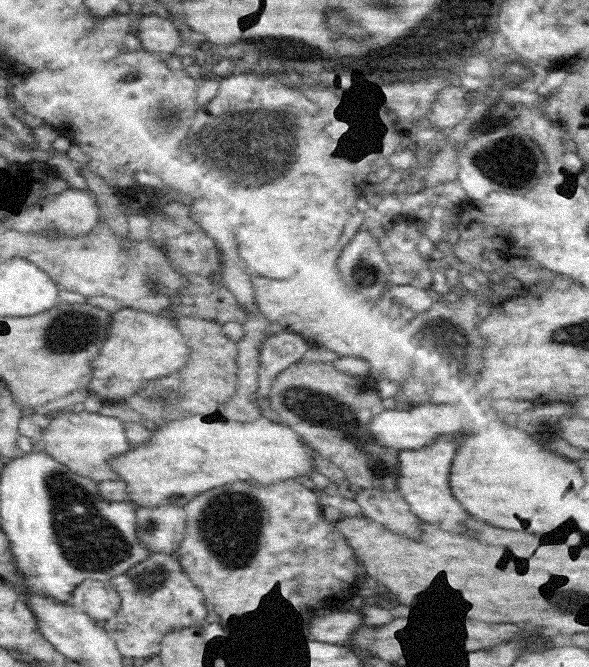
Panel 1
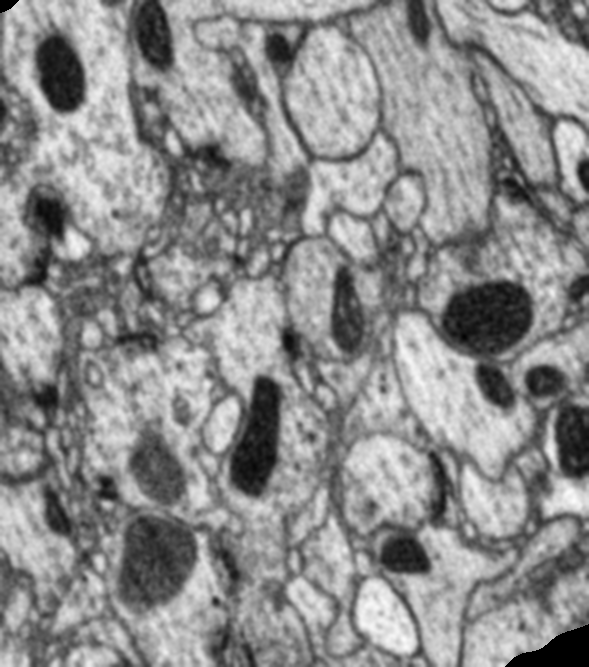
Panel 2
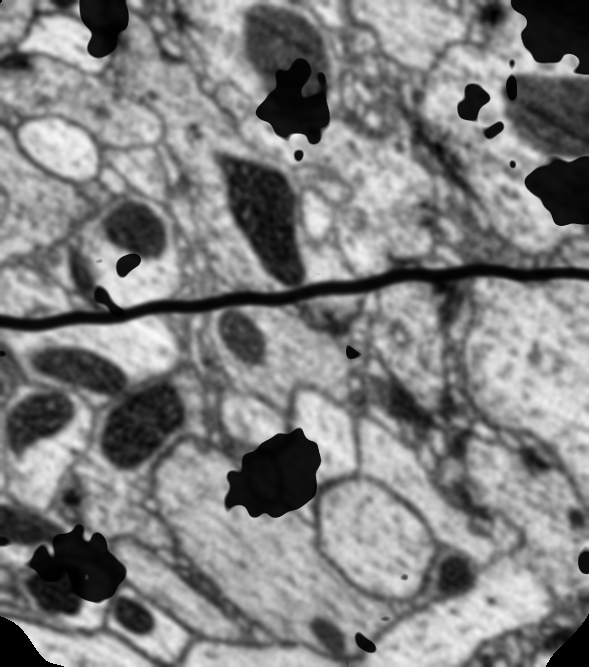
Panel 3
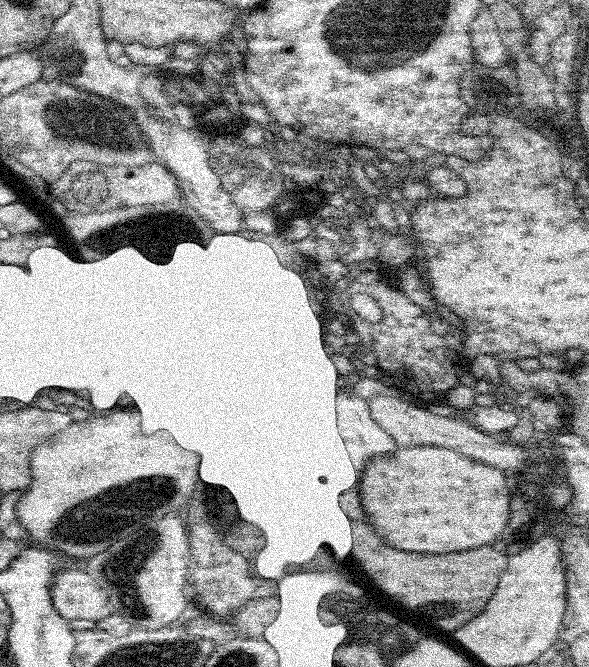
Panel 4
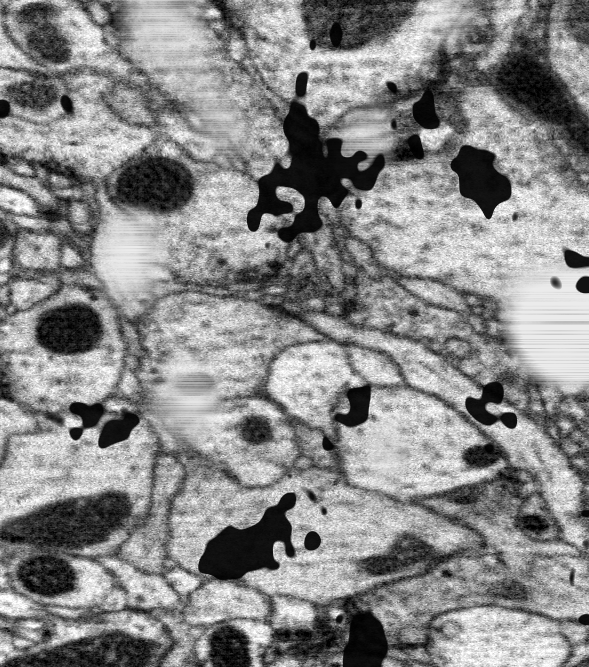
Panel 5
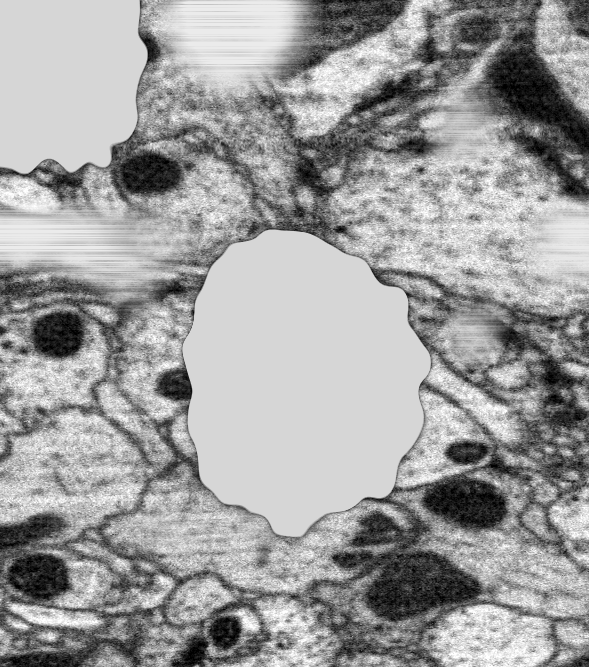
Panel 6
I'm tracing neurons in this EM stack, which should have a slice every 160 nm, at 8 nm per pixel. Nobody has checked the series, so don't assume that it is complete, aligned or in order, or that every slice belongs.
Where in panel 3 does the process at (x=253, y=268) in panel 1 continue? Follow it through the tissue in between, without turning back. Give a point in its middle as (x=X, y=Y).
(x=318, y=220)

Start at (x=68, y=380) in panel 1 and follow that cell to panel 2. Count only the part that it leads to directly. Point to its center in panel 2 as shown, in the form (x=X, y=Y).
(x=433, y=569)

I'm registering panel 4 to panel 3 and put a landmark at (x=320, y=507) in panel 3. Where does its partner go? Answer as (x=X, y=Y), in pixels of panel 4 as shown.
(x=394, y=511)

